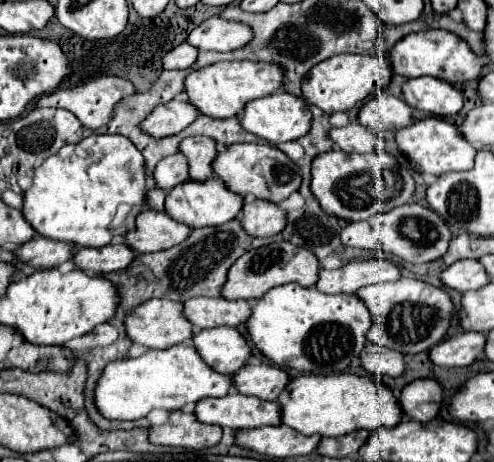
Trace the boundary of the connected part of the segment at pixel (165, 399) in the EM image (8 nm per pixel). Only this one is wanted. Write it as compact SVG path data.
M174 345L170 349L150 349L136 359L112 361L100 373L94 389L94 403L100 415L118 421L136 421L152 409L178 411L186 403L196 403L204 397L222 397L230 391L230 377L208 369L192 345Z

